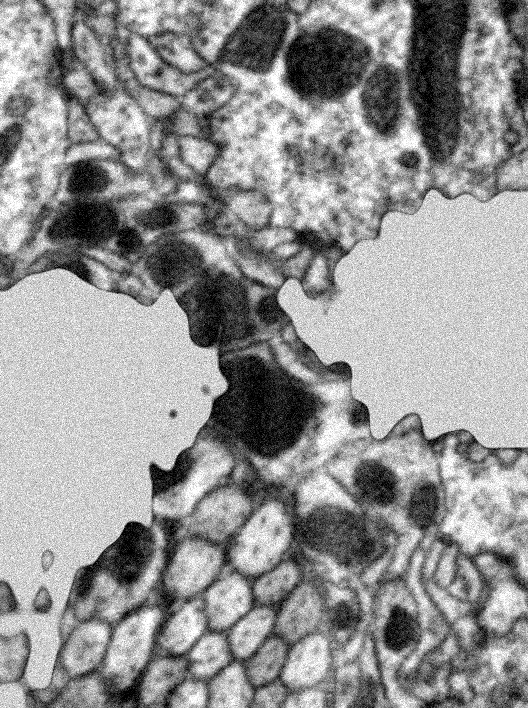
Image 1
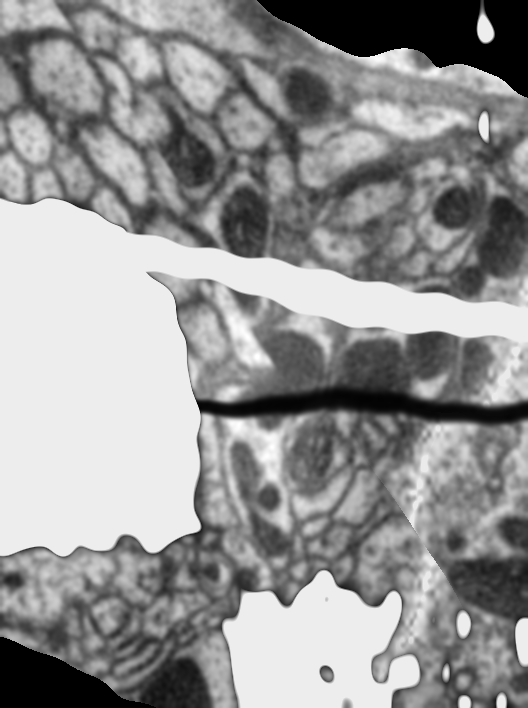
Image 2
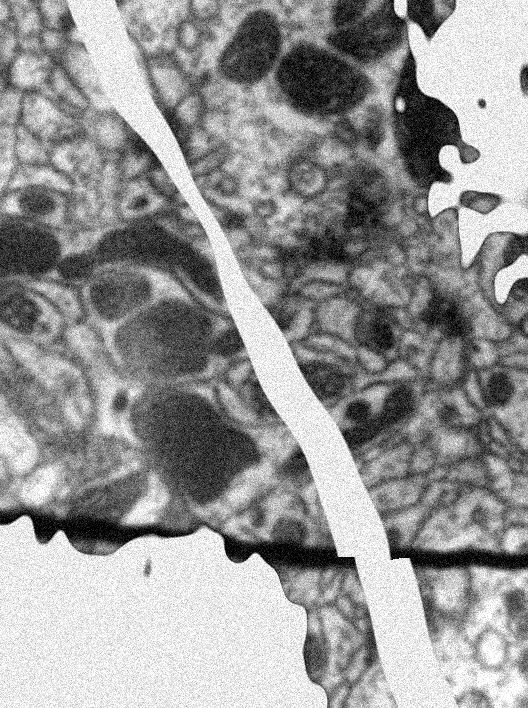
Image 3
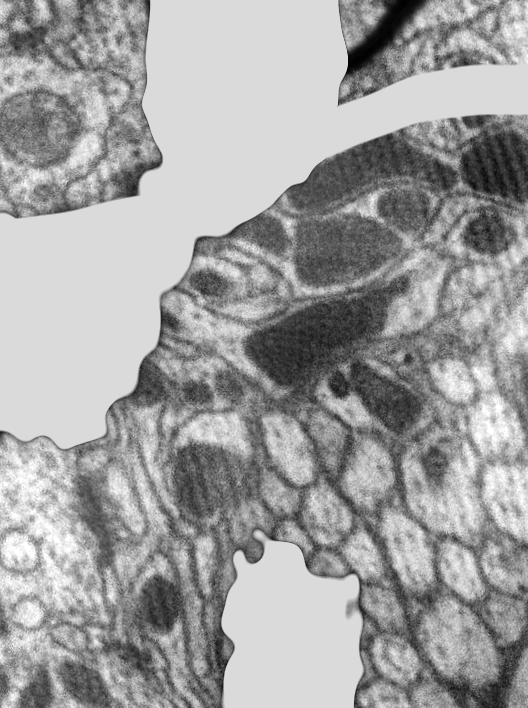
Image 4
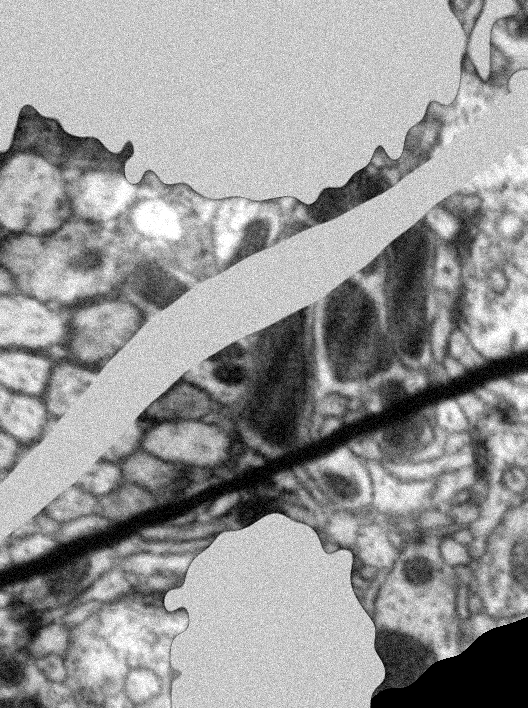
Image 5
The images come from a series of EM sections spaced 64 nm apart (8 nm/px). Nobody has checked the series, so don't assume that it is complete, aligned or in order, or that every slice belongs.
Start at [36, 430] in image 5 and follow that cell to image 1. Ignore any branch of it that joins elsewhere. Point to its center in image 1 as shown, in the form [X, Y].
[212, 655]

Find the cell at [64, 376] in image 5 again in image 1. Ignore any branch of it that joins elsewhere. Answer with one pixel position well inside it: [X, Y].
[228, 601]

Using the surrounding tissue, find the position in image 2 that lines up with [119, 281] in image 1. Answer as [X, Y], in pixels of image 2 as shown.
[436, 255]

